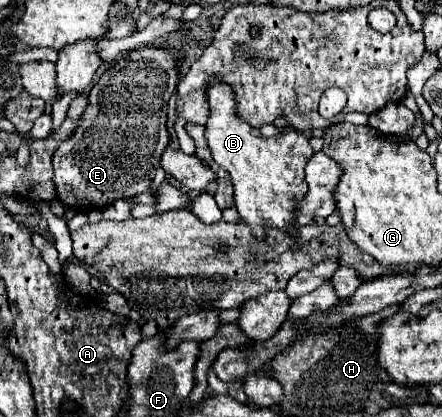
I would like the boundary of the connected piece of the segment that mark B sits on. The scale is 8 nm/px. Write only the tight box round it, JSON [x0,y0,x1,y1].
[205,83,313,239]

